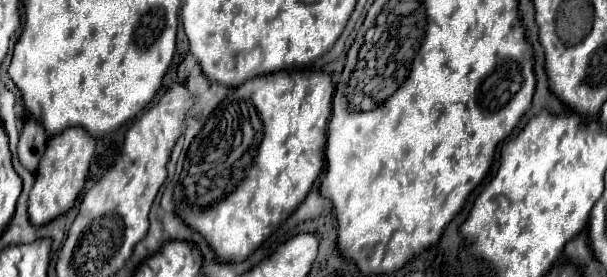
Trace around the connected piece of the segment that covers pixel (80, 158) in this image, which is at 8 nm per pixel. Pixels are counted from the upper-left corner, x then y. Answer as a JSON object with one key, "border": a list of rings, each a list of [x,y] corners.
{"border":[[[82,126],[66,128],[62,134],[54,136],[48,142],[48,148],[36,170],[36,182],[34,182],[34,186],[30,190],[30,198],[28,198],[28,216],[34,226],[48,224],[50,220],[58,218],[60,214],[64,214],[66,210],[70,210],[74,206],[76,198],[80,196],[80,192],[84,188],[94,148],[96,148],[96,140],[90,134],[86,134],[86,130],[82,130]]]}

